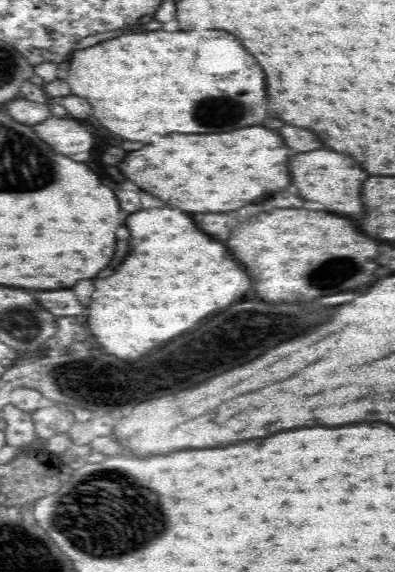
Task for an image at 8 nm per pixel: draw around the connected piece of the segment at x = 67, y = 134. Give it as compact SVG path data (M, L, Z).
M48 118L42 124L32 125L36 136L50 144L60 154L88 152L92 146L90 132L78 122L66 118Z

